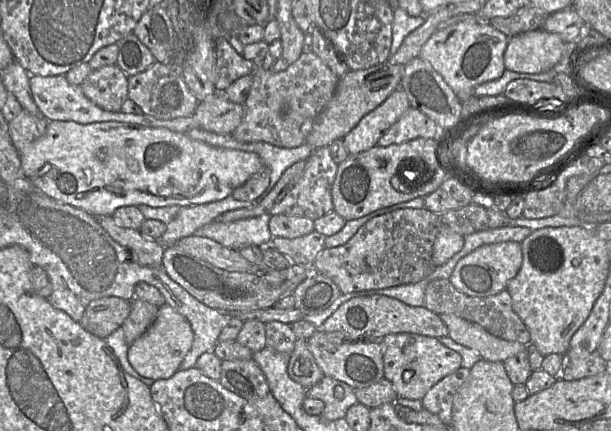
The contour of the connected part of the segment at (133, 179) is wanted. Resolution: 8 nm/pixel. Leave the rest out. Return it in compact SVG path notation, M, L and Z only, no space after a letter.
M48 121L45 134L26 146L18 154L22 172L35 189L60 203L83 209L95 217L111 216L119 207L130 205L138 206L144 204L151 207L175 205L186 207L219 201L232 195L235 189L242 186L264 166L261 157L254 152L214 147L204 142L191 139L186 133L179 133L162 127L154 128L114 121L90 124L79 124L74 121Z

